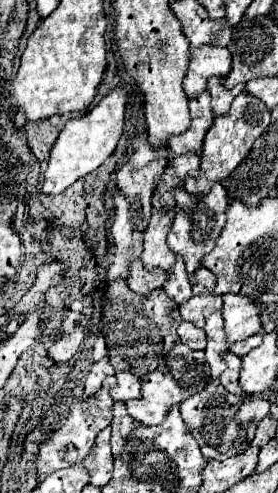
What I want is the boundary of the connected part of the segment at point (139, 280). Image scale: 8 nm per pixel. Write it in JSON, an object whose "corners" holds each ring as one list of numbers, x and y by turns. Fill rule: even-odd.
{"corners":[[141,260,131,262,131,276,127,280,129,288,135,290,141,296,151,296,153,290,163,288,167,280,167,274,163,274,163,270,155,270,155,272,147,272]]}

